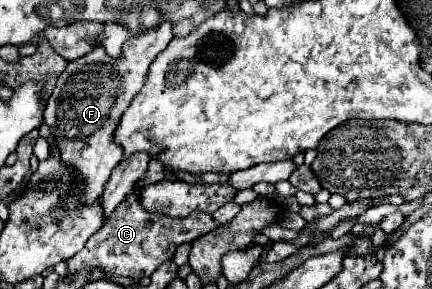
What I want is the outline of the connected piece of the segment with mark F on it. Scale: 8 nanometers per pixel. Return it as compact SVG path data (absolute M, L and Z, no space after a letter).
M162 22L154 30L132 36L126 46L122 46L122 56L118 56L118 60L110 60L106 50L98 46L90 54L68 62L66 70L58 76L44 110L44 124L56 140L62 164L76 178L74 196L80 206L94 204L102 196L110 174L122 160L122 148L112 142L114 128L134 96L142 90L150 64L172 38L174 26Z

